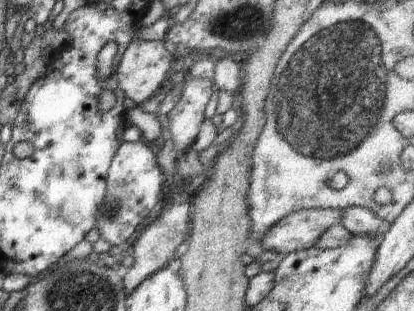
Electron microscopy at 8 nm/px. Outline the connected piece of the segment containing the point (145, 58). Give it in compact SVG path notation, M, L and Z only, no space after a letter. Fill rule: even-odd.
M132 39L124 51L121 61L117 64L115 74L119 89L125 97L129 97L137 106L140 106L143 101L153 97L161 90L170 76L171 69L172 55L165 48L164 41L150 42Z

